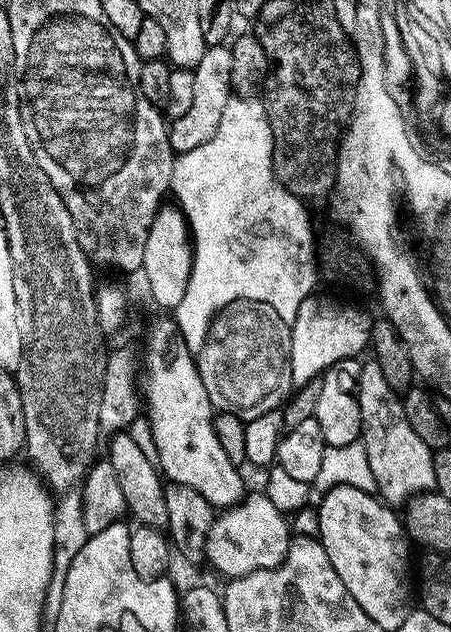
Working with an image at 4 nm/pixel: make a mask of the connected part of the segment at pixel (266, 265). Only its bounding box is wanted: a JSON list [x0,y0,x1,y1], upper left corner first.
[175,97,315,352]

